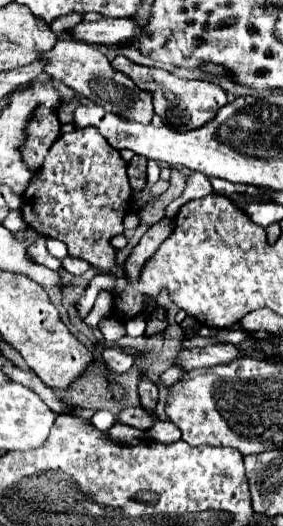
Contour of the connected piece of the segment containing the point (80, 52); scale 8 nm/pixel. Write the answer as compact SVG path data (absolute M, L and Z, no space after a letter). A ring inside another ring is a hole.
M57 36L55 46L51 50L47 50L47 54L43 54L43 58L47 58L47 66L43 68L43 72L55 80L61 80L69 88L73 88L77 94L83 94L91 102L101 104L105 110L121 114L123 118L129 118L133 122L141 122L141 124L151 122L151 116L155 114L151 94L139 90L131 78L127 78L125 74L111 68L109 60L105 58L105 54L99 52L97 46L85 44L85 42L75 42L73 38Z

